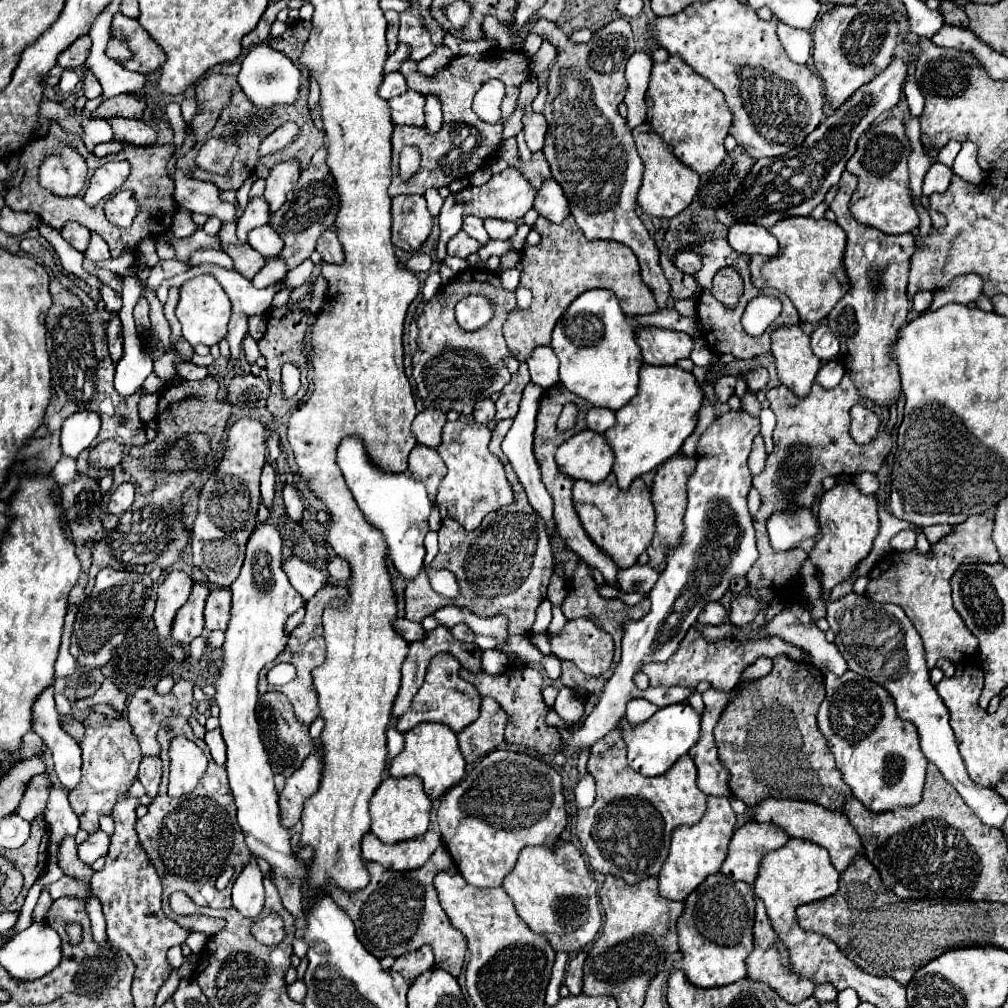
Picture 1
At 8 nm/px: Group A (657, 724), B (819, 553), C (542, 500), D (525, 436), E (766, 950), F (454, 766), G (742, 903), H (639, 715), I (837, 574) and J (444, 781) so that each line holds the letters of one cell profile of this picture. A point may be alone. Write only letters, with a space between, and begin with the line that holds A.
A
B I
C D
E
F J
G
H

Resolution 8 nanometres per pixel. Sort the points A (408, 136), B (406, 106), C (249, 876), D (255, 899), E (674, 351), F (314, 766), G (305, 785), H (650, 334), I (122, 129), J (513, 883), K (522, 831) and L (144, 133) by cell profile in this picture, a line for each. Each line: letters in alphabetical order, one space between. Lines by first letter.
A
B
C D
E H
F G
I L
J
K

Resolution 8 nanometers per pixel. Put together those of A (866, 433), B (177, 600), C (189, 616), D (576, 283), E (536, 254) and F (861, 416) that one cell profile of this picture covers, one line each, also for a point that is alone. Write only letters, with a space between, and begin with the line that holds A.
A F
B
C
D E

